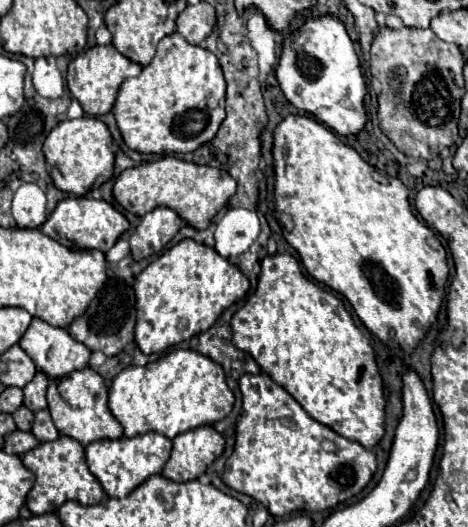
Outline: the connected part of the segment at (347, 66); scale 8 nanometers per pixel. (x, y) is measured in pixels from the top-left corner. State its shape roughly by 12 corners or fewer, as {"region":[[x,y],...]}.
{"region":[[338,17],[282,43],[276,79],[338,135],[364,127],[366,83]]}

